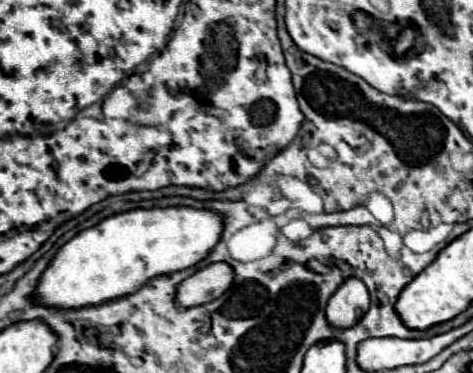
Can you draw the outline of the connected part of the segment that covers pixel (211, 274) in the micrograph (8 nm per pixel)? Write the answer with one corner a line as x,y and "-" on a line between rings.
211,263
187,277
175,293
175,305
181,309
211,303
221,297
233,281
233,269
227,263

